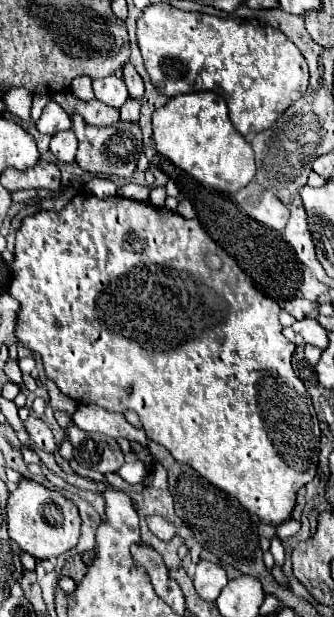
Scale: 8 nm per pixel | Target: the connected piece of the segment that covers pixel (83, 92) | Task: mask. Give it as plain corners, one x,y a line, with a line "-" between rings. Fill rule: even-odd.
81,76
81,78
75,78
73,84
71,84
71,90
75,96
79,96
81,100
95,100
95,94
93,94
93,80
89,76

